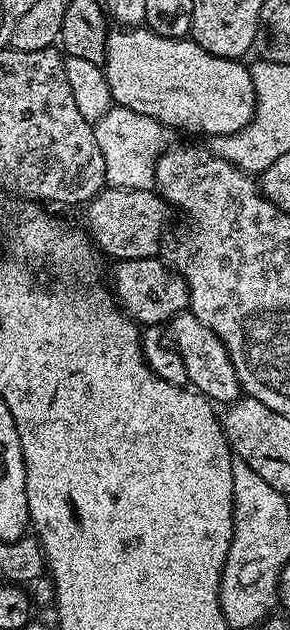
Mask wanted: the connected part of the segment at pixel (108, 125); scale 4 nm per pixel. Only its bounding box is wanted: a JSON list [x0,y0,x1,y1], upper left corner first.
[94,105,166,189]

